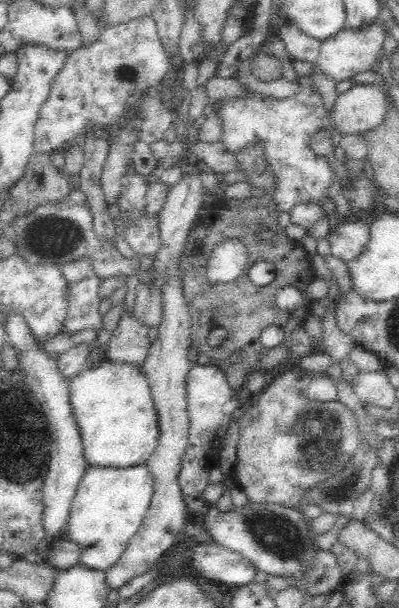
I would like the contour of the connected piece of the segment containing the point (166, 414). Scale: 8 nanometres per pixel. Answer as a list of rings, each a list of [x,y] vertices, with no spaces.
[[[175,264],[171,270],[171,278],[167,280],[167,286],[163,290],[163,299],[165,299],[163,322],[157,327],[157,338],[152,342],[145,364],[141,368],[151,390],[159,424],[157,446],[144,463],[153,479],[153,494],[139,530],[127,542],[117,562],[104,570],[104,581],[108,592],[125,586],[131,578],[137,578],[149,572],[155,564],[162,562],[167,550],[171,550],[173,546],[177,546],[185,539],[182,524],[187,507],[183,501],[179,480],[188,444],[189,429],[185,377],[193,363],[189,360],[190,318],[180,287],[178,264]]]

